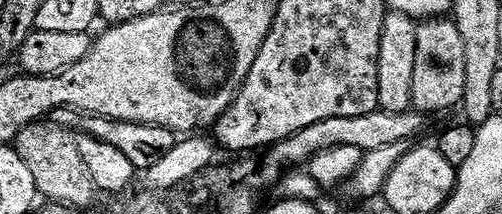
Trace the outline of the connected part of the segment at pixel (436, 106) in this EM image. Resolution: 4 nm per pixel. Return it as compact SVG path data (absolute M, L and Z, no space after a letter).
M439 17L427 19L419 26L416 37L416 69L412 69L412 101L413 110L429 117L437 111L450 111L461 104L464 97L464 37L460 37L460 29L455 25L453 18Z

